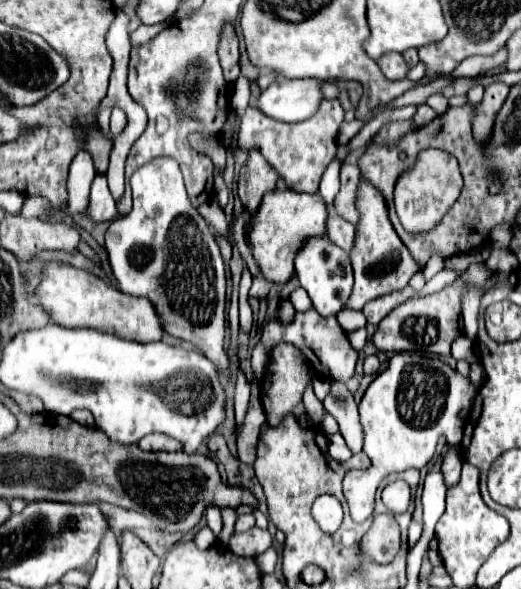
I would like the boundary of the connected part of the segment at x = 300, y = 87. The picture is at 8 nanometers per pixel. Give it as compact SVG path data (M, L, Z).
M318 78L272 82L260 96L258 108L274 120L300 122L308 120L318 112L322 96L322 82Z

